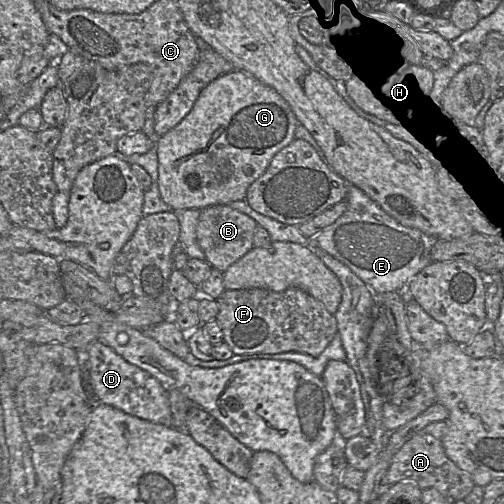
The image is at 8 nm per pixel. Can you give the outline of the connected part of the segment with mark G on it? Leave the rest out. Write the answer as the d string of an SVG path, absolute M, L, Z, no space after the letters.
M233 70L218 77L201 91L184 119L156 142L157 184L162 200L173 210L202 210L245 200L249 186L266 171L273 157L295 139L297 126L297 118L284 98L254 76Z

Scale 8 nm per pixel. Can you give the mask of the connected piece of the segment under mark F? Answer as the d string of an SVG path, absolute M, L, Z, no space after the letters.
M263 288L225 289L216 300L219 306L216 320L223 331L223 342L225 342L236 355L299 352L317 357L338 332L335 315L328 312L322 302L299 288L289 288L282 292L275 292Z

